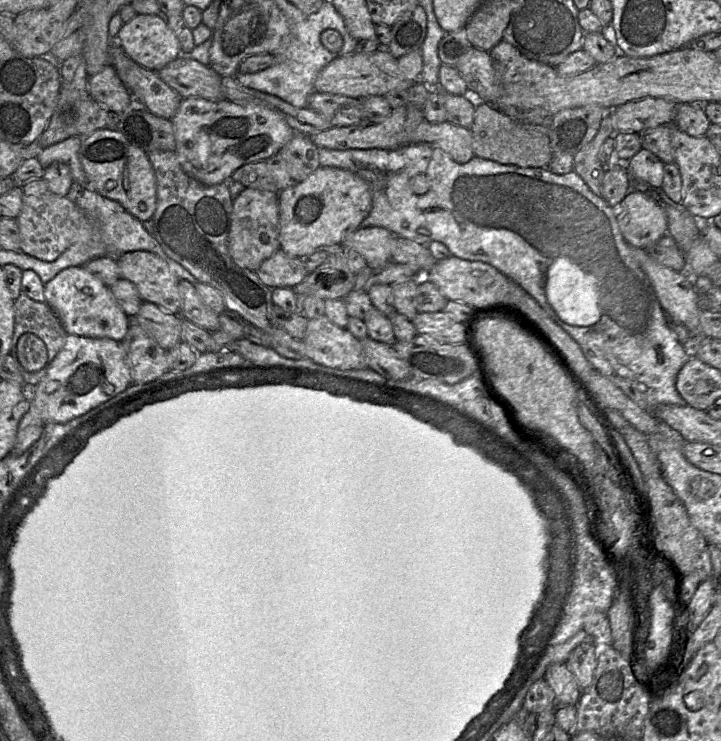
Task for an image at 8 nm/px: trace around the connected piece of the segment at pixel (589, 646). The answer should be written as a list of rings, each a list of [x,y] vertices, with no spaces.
[[[583,641],[569,655],[565,662],[575,676],[582,691],[587,690],[594,677],[597,657],[593,641]]]

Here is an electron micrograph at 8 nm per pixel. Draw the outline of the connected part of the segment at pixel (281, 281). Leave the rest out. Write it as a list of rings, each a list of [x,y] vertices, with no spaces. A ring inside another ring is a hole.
[[[279,249],[256,270],[259,279],[269,288],[293,288],[308,275],[302,259]]]

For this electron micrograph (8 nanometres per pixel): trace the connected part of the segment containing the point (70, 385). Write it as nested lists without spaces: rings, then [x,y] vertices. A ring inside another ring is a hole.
[[[70,334],[44,377],[32,387],[31,401],[46,423],[64,423],[108,401],[131,384],[122,342]]]

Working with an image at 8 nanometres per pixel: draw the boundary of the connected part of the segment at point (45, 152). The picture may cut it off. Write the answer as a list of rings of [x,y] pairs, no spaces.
[[[70,137],[61,142],[37,150],[37,159],[45,169],[53,162],[68,165],[73,181],[85,189],[93,189],[79,159],[81,137]]]

